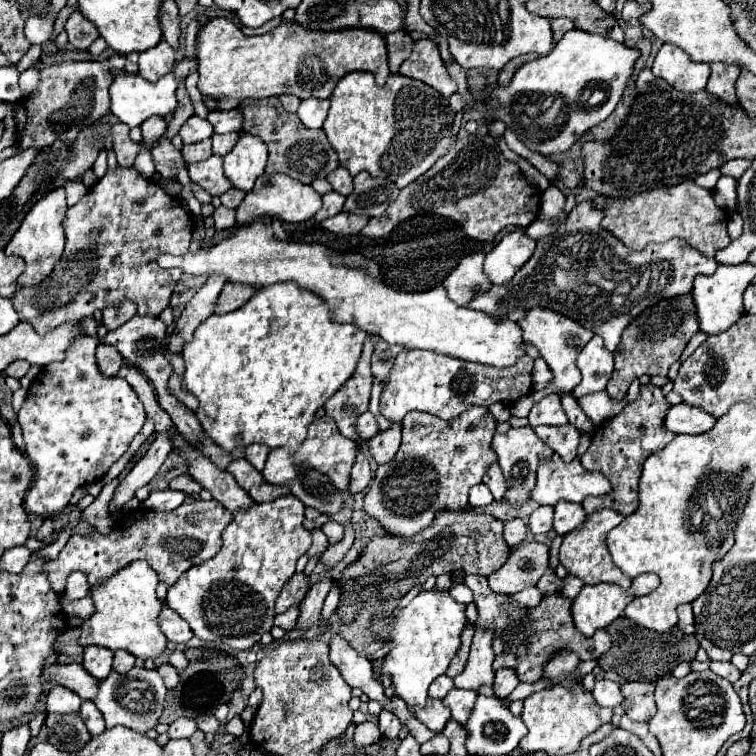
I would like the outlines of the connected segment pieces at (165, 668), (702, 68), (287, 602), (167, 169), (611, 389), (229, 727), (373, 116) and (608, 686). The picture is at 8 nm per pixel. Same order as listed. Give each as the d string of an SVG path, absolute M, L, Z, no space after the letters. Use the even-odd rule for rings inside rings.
M164 663L164 665L156 667L156 671L158 671L158 675L162 675L162 679L164 679L164 683L166 683L168 689L176 687L176 683L178 683L178 671L172 665Z
M666 43L654 59L652 73L666 79L678 91L694 93L706 87L710 67L706 63L694 63L682 49Z
M294 573L290 577L290 581L286 583L286 587L282 587L278 599L276 599L276 613L284 613L288 607L298 605L308 593L308 577L304 577L302 573Z
M160 139L154 149L152 149L152 159L156 165L156 171L166 177L166 179L174 179L176 175L176 167L182 163L182 155L180 151L174 149L174 145L168 139Z
M682 295L676 299L664 299L662 303L656 303L648 307L642 315L638 315L624 331L622 343L614 351L614 371L608 381L606 393L620 401L630 383L640 375L664 375L668 373L668 367L680 359L680 353L692 339L692 335L698 331L698 321L694 317L694 305L690 295Z
M236 715L225 725L225 733L232 734L237 738L240 737L244 732L244 723L239 715Z
M352 71L346 73L334 87L330 97L330 111L324 123L324 133L338 153L340 165L350 171L350 175L358 175L360 171L368 171L374 177L392 177L392 181L404 189L420 175L424 175L440 155L444 155L454 139L450 125L454 119L454 111L448 101L438 95L436 89L428 87L422 81L414 81L404 75L390 75L382 87L374 83L374 75L368 71Z
M608 679L596 681L592 695L594 695L596 703L602 705L602 707L616 707L624 699L622 693L620 693L620 685L614 683L614 681L608 681Z

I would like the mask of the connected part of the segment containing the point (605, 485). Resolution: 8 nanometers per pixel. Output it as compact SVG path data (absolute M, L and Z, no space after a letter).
M556 453L550 459L540 459L540 467L536 473L536 487L530 491L530 499L540 505L556 505L558 501L572 501L582 503L588 495L604 495L610 491L610 483L598 475L586 471L578 459L564 463Z

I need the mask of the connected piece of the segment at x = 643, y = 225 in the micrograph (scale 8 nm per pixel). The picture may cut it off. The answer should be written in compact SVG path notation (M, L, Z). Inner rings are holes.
M684 181L674 187L660 187L630 199L618 199L608 209L604 209L602 227L606 227L612 235L624 241L630 249L644 249L646 243L660 243L672 237L682 237L690 247L696 247L708 257L730 243L730 235L726 229L728 213L716 207L712 193L708 189L698 187L694 181Z

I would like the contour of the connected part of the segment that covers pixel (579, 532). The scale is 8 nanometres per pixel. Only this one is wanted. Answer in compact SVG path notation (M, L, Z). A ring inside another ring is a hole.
M602 509L598 513L592 513L586 517L584 525L572 533L568 533L560 545L560 565L568 571L568 575L574 575L584 581L584 585L596 585L596 583L616 583L620 587L630 587L630 577L624 575L612 561L610 551L606 547L606 535L610 529L614 529L624 517L612 509Z

